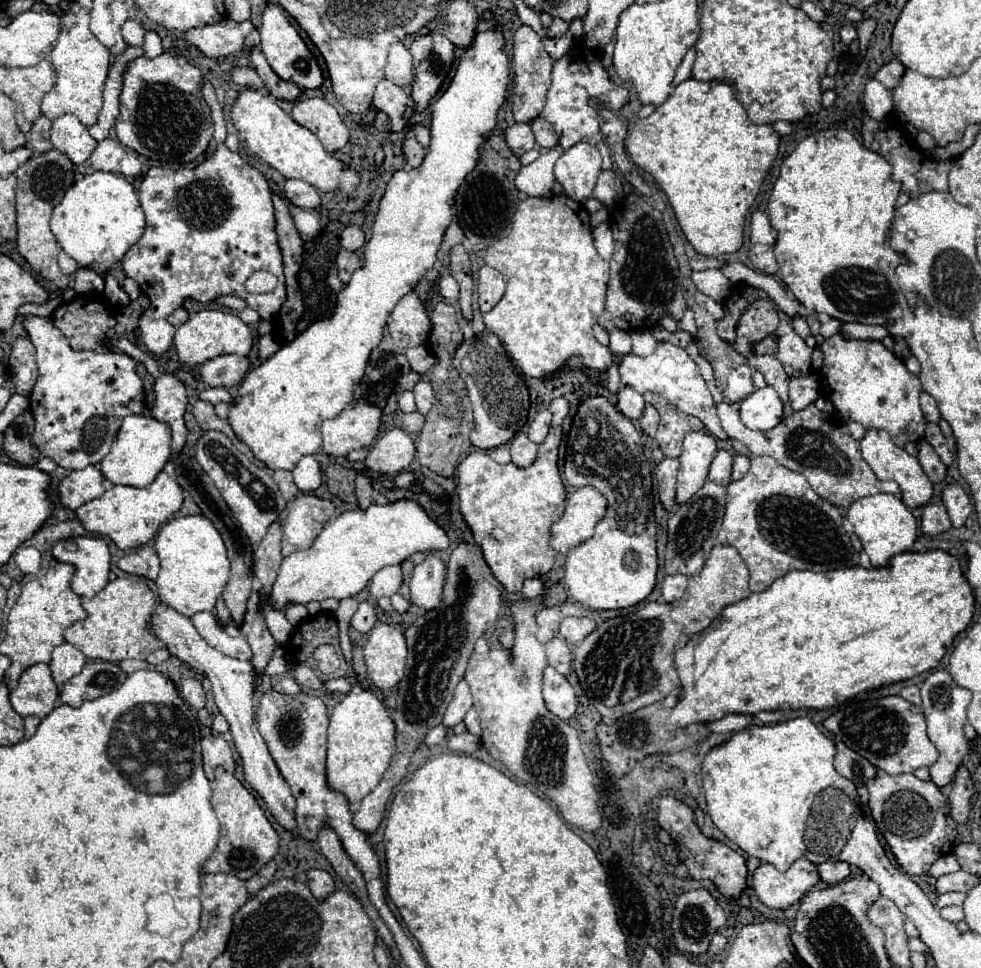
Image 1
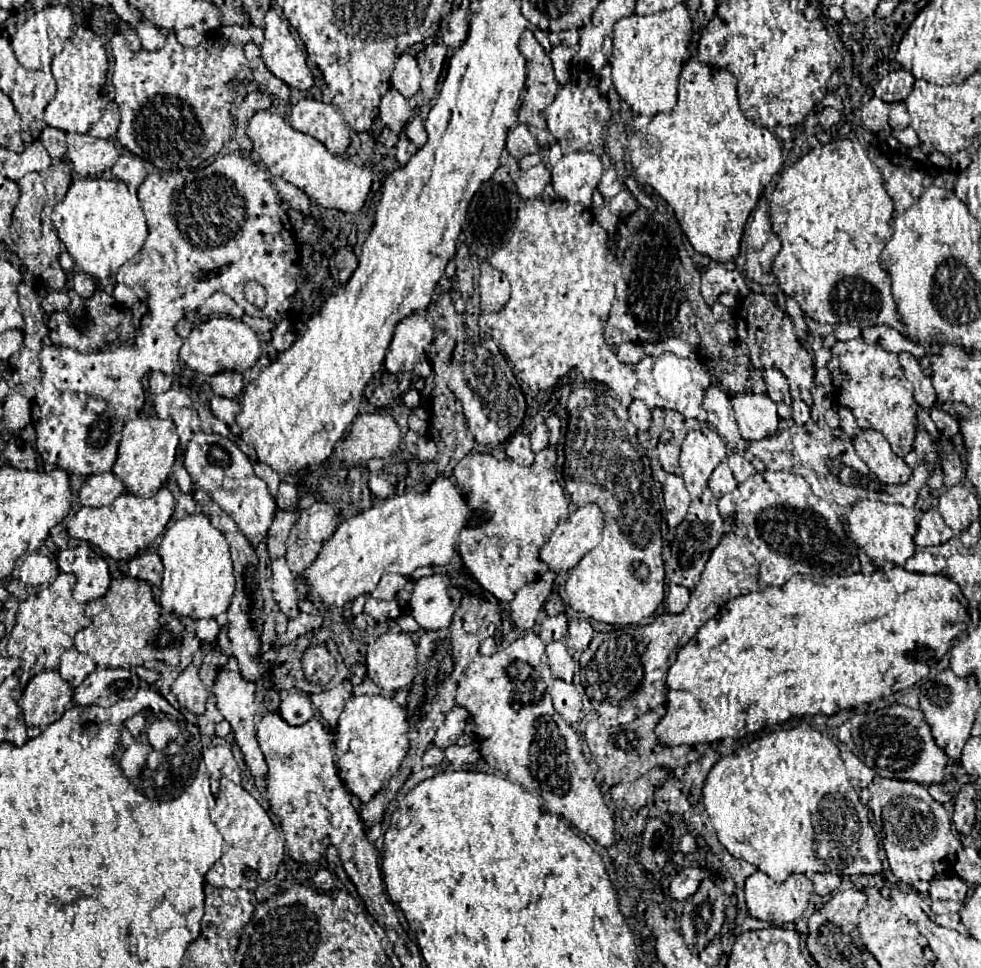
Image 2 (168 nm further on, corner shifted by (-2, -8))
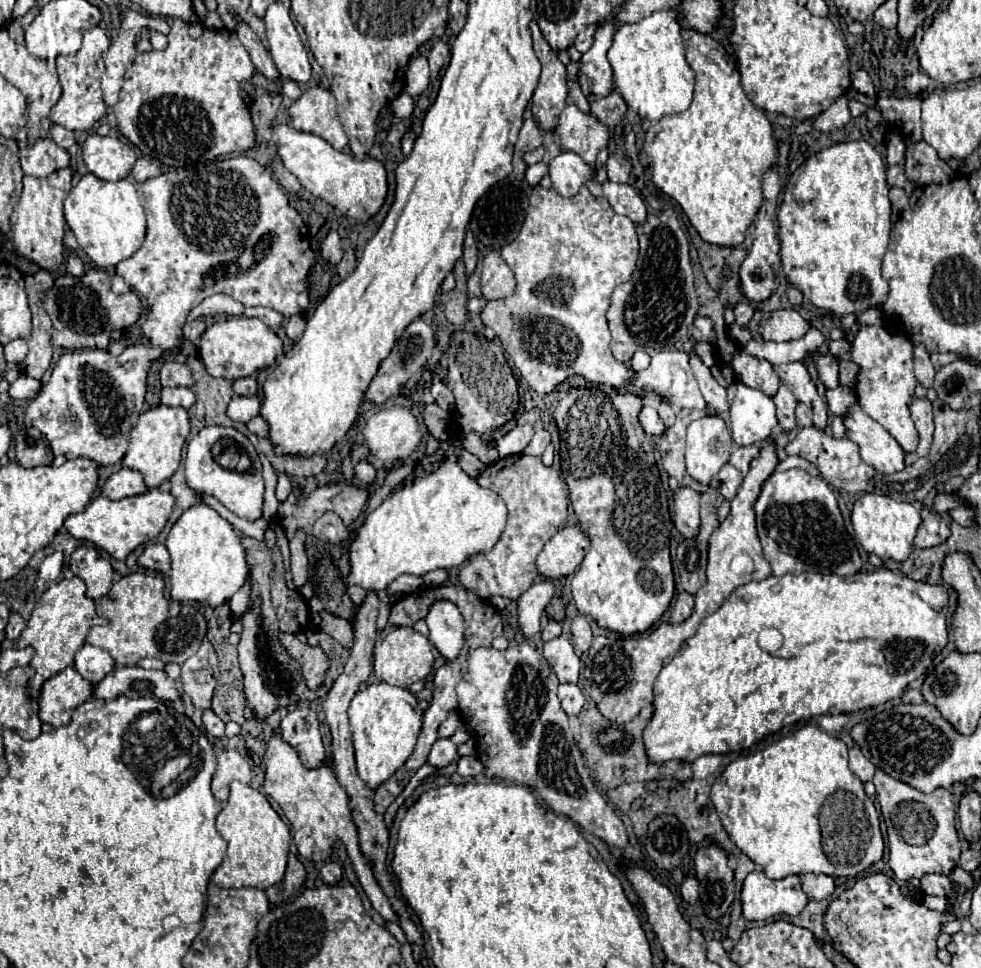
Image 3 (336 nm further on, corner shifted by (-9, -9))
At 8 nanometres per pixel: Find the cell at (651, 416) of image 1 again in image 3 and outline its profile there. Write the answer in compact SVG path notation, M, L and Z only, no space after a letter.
M662 401L662 403L658 405L658 415L660 415L660 419L664 421L666 427L672 427L674 421L676 421L676 413L674 413L674 409L672 409L666 401Z

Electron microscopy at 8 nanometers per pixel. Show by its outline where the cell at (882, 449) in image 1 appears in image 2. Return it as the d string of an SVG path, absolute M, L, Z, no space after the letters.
M873 428L861 430L851 440L855 454L859 454L859 460L865 462L865 466L885 484L899 484L907 482L911 470L909 466L891 452L889 442L881 438L881 434Z

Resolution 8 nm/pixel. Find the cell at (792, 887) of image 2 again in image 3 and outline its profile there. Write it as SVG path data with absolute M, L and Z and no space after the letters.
M762 869L748 873L740 899L744 917L750 921L764 921L774 915L796 917L808 903L808 895L802 891L802 879L798 875L772 881Z

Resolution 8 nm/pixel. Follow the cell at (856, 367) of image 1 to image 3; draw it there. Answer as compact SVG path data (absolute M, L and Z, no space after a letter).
M860 327L852 341L850 359L860 367L854 387L858 405L900 443L904 453L914 453L918 445L918 433L910 417L910 403L914 399L916 387L910 339L904 335L890 335L884 327Z

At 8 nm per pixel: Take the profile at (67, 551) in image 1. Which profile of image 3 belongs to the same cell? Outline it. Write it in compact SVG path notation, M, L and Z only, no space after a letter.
M82 545L70 555L70 569L86 583L86 597L100 599L110 591L114 581L114 569L94 547Z

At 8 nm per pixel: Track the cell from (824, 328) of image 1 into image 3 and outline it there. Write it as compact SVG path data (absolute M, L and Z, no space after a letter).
M870 308L868 311L864 312L862 315L857 317L857 322L861 326L876 324L877 326L882 326L884 324L884 318L882 312L877 308Z

